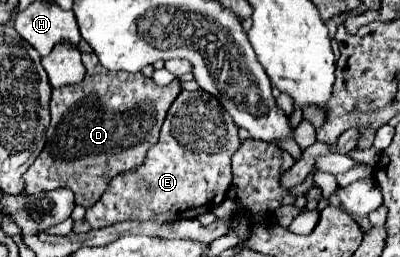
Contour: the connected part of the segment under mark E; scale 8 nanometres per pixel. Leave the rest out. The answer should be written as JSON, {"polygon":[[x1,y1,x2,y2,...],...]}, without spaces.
{"polygon":[[181,91,173,101,165,123,161,127,159,141,149,149,145,163,137,171,129,171,125,175,115,177,103,197,87,209,85,221,93,229,103,229,127,219,155,219,157,223,165,223,171,219,195,219,211,209,215,209,231,187,231,157,239,149,241,139,237,137,237,125,231,121,227,111,223,111,221,103,207,95,205,91]]}

